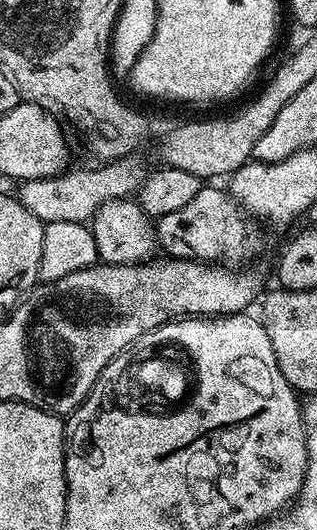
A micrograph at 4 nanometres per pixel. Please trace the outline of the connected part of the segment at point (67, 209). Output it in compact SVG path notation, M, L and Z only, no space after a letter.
M136 156L119 157L116 161L98 164L98 169L76 169L61 173L58 177L44 177L34 181L20 182L19 200L31 215L35 215L41 221L54 221L55 223L67 223L68 221L92 222L93 216L99 211L99 207L108 201L129 199L140 190L147 176L147 168L141 161L136 161Z

